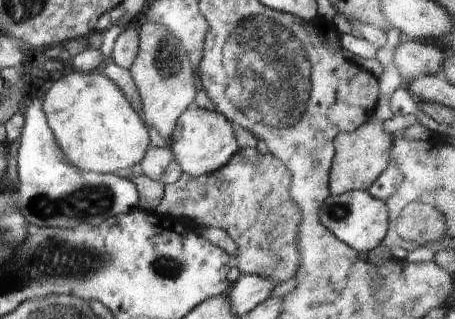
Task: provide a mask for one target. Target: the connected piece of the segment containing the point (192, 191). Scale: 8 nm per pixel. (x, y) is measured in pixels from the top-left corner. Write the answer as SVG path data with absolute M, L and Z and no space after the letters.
M257 147L238 149L227 165L216 172L193 177L182 173L176 182L165 185L164 198L156 208L157 214L175 217L192 218L200 227L218 227L224 229L238 245L238 254L234 256L242 275L258 275L270 279L275 286L296 276L301 263L301 252L297 237L301 225L300 206L291 199L289 186L291 172L286 165L271 152L261 155Z

